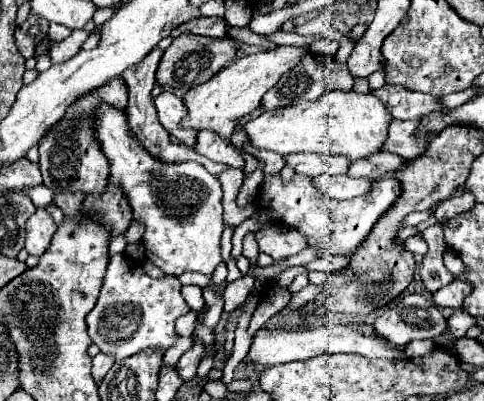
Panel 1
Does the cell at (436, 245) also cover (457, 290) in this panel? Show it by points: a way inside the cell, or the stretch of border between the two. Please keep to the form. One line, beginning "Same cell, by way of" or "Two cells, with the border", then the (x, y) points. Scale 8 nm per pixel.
Two cells, with the border (433, 294), (436, 291), (439, 291), (442, 287), (448, 285), (448, 283), (451, 283), (455, 278)

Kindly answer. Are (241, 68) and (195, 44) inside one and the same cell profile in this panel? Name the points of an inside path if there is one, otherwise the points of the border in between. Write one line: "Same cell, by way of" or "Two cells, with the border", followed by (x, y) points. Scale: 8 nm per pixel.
Two cells, with the border (188, 90), (194, 87), (194, 85), (206, 83), (220, 69), (227, 67), (237, 58)

